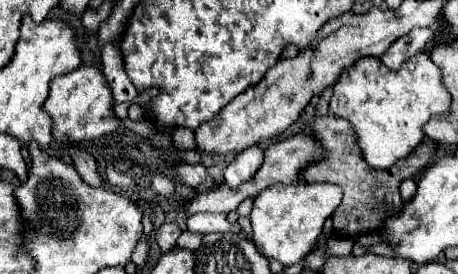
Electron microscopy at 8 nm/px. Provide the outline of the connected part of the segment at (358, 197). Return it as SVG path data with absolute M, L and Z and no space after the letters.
M317 117L313 121L311 127L311 135L315 135L321 145L325 147L325 159L319 163L309 165L303 175L305 181L309 183L335 183L343 189L343 201L341 205L335 209L335 213L331 215L333 219L333 227L337 233L353 237L359 233L369 233L373 229L379 227L379 223L385 219L387 209L389 213L399 211L399 207L403 205L403 199L399 195L399 185L405 179L413 179L417 177L429 163L429 159L435 155L437 151L437 143L435 141L423 141L415 151L413 157L405 161L401 161L399 165L391 167L391 169L373 169L367 163L351 163L351 157L363 157L361 151L351 149L351 139L355 139L353 135L353 127L347 119L339 119L339 117Z

